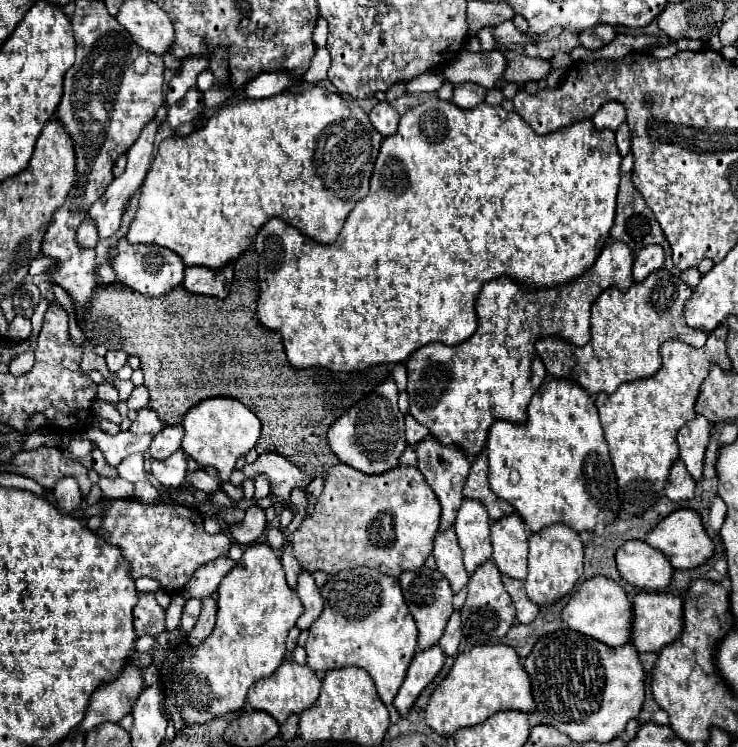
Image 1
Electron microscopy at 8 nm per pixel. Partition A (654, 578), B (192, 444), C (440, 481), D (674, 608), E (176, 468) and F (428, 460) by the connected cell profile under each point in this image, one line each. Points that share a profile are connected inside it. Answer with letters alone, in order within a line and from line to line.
A
B
C F
D
E

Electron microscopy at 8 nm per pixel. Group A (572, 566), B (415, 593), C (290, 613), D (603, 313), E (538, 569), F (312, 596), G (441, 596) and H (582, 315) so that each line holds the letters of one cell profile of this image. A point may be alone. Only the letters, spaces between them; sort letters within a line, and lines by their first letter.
A E
B G
C
D
F
H

